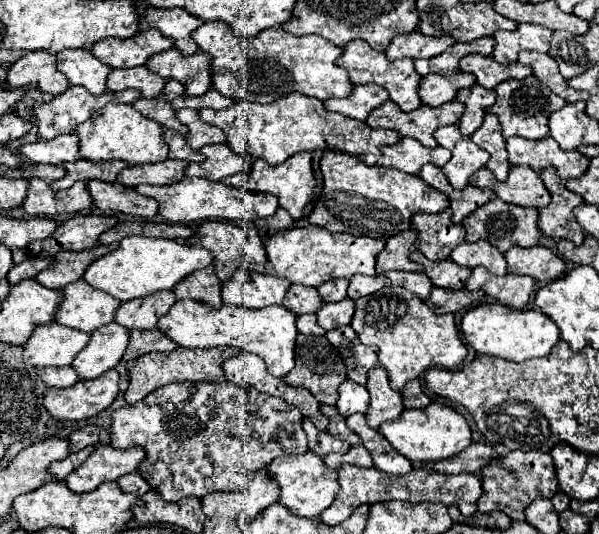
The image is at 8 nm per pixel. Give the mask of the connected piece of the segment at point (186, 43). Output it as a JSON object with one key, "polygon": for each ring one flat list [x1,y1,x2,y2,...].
{"polygon":[[147,8,145,22,151,28,157,28,163,32,163,36,173,38,175,48,183,52,183,56,191,56,199,52,197,44,191,40,191,32,199,28,203,22,191,14,187,14,183,8,173,10,159,10,159,8]]}

